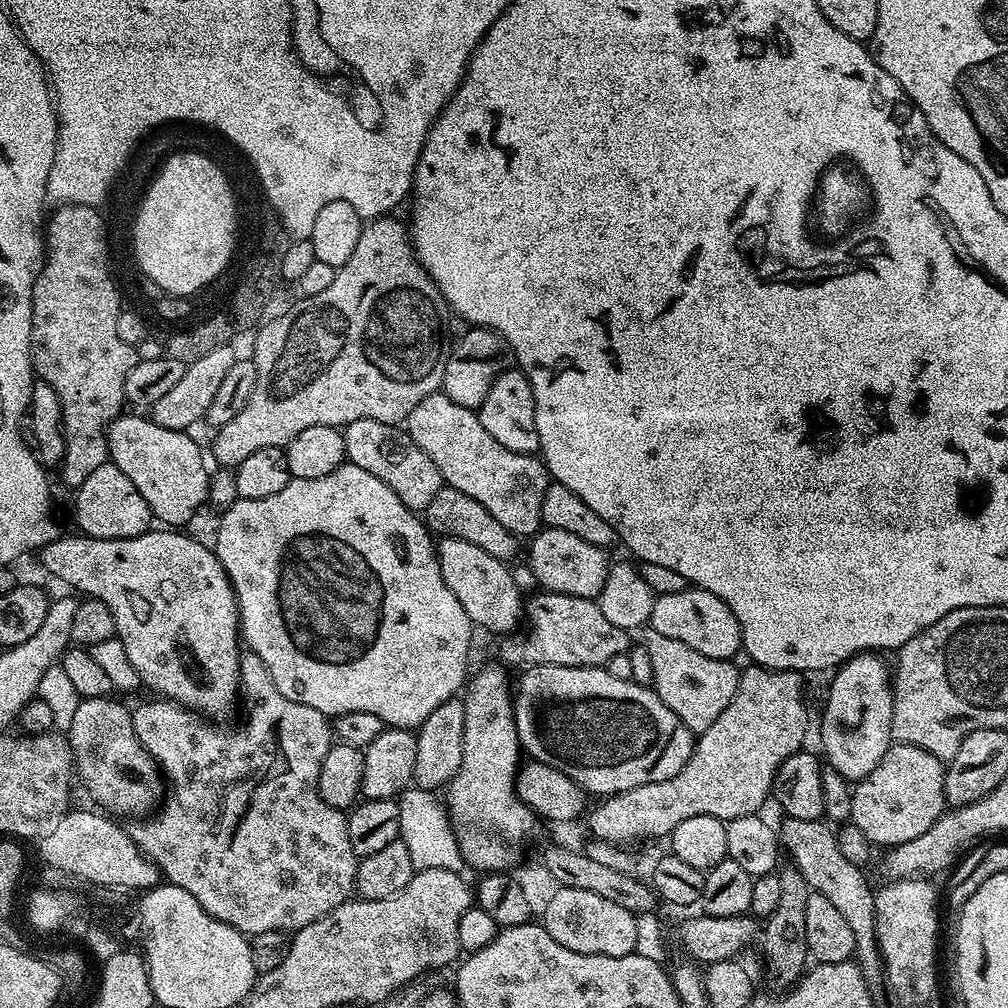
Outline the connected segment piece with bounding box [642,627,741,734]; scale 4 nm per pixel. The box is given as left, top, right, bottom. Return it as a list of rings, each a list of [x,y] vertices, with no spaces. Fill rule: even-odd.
[[[651,627],[644,634],[642,646],[650,650],[650,662],[654,662],[654,691],[666,706],[670,706],[670,710],[674,710],[674,714],[678,714],[678,718],[682,718],[693,734],[705,732],[718,718],[718,714],[730,706],[730,698],[734,698],[738,690],[741,669],[735,668],[732,660],[706,658],[706,654],[690,650],[686,642],[666,638]]]

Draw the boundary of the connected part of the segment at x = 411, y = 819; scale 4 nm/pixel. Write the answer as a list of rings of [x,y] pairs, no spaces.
[[[409,786],[398,797],[398,822],[400,834],[398,839],[406,842],[406,850],[410,850],[410,862],[415,871],[450,870],[460,872],[465,867],[460,847],[456,841],[456,832],[448,815],[445,801],[440,800],[430,788]]]

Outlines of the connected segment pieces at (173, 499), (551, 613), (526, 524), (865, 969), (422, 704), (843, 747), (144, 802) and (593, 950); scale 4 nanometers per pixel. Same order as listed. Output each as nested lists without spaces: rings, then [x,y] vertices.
[[[121,414],[116,417],[116,421],[108,428],[108,455],[111,463],[118,466],[118,470],[122,470],[122,474],[126,474],[126,478],[130,478],[130,482],[134,482],[134,486],[138,486],[138,494],[142,494],[142,498],[146,498],[146,502],[150,506],[153,517],[157,521],[160,520],[161,525],[164,526],[184,526],[187,525],[188,520],[194,513],[205,507],[206,502],[204,499],[208,496],[208,468],[204,465],[204,456],[202,453],[201,445],[196,444],[188,437],[187,432],[179,432],[178,430],[166,430],[166,426],[158,426],[147,415],[144,416],[127,416],[127,414]]]
[[[537,591],[537,596],[530,595],[526,600],[526,624],[528,633],[524,637],[519,634],[508,634],[499,642],[500,656],[503,663],[531,666],[534,664],[557,664],[558,666],[590,666],[591,668],[603,668],[610,662],[610,658],[625,655],[633,647],[629,629],[612,625],[606,618],[602,618],[602,610],[596,600],[586,598],[574,598],[570,594],[558,594],[557,592]]]
[[[443,390],[422,398],[422,402],[410,410],[406,431],[426,450],[426,458],[438,466],[447,487],[462,490],[462,494],[486,506],[492,517],[518,538],[531,538],[540,531],[542,494],[548,489],[550,477],[539,455],[527,456],[506,450],[506,446],[501,446],[486,431],[473,409],[450,402]]]
[[[784,818],[781,821],[781,824],[778,824],[778,835],[787,859],[788,856],[792,859],[789,860],[791,867],[798,869],[812,892],[822,894],[822,898],[828,899],[841,912],[842,918],[846,918],[846,922],[850,922],[850,930],[854,930],[854,938],[856,939],[855,963],[860,965],[865,982],[870,986],[876,986],[876,983],[881,983],[882,980],[882,961],[880,947],[876,941],[876,898],[874,888],[868,885],[868,880],[864,877],[865,869],[854,866],[854,862],[850,862],[838,851],[836,833],[823,819],[790,820]]]
[[[345,462],[322,478],[294,478],[282,486],[278,494],[270,494],[270,498],[236,498],[233,501],[219,517],[214,551],[236,592],[243,643],[247,651],[258,654],[260,663],[264,665],[265,672],[282,698],[290,698],[290,702],[302,702],[302,706],[314,706],[314,710],[329,718],[362,710],[365,714],[382,718],[387,727],[416,730],[422,722],[426,722],[426,718],[430,718],[430,714],[434,714],[434,710],[438,710],[438,706],[442,706],[442,702],[453,699],[465,687],[470,676],[468,651],[472,648],[474,625],[453,591],[443,581],[436,558],[437,545],[427,523],[411,508],[407,508],[402,498],[398,498],[398,494],[386,486],[386,482],[374,478],[374,474],[362,470],[362,466]]]
[[[871,651],[861,652],[835,669],[836,677],[824,700],[824,717],[820,720],[822,756],[827,767],[838,770],[850,782],[865,780],[894,743],[890,668],[876,656]]]
[[[99,696],[98,698],[90,698],[89,700],[81,699],[78,710],[74,713],[74,722],[70,722],[70,730],[66,733],[68,744],[72,748],[72,758],[74,761],[74,772],[82,783],[88,787],[88,792],[101,804],[99,807],[105,813],[111,814],[113,817],[121,818],[120,816],[136,816],[132,818],[144,818],[149,814],[155,813],[161,807],[162,801],[166,796],[166,781],[161,773],[159,766],[156,765],[156,760],[142,746],[142,742],[138,742],[138,738],[134,734],[134,726],[132,725],[132,714],[129,705],[119,704],[118,701],[112,700],[108,696]]]
[[[563,886],[553,891],[550,904],[542,911],[542,923],[554,942],[562,942],[562,946],[575,952],[610,958],[622,958],[635,953],[638,942],[636,917],[637,913],[626,910],[626,906],[618,906],[618,902],[610,902],[610,898],[602,898],[602,894],[594,894],[594,890]]]

